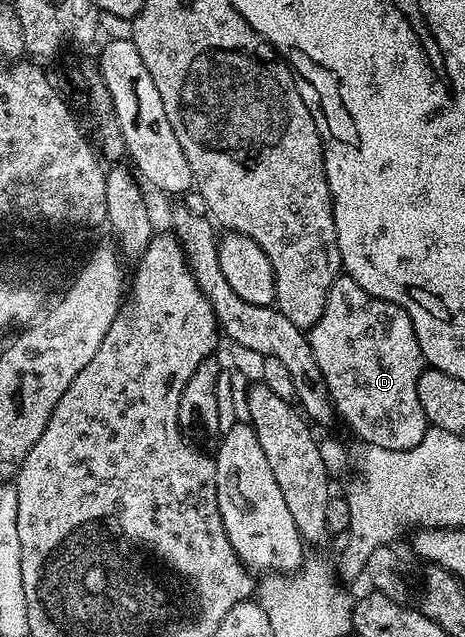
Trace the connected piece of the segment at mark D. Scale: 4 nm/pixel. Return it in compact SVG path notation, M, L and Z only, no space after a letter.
M340 274L331 283L325 314L321 314L309 329L307 341L313 350L313 358L317 358L317 366L321 366L321 378L327 387L334 415L351 427L355 438L385 450L409 450L409 446L417 446L417 442L425 438L429 425L417 398L417 378L423 372L425 361L413 322L401 306L361 290L351 276Z

